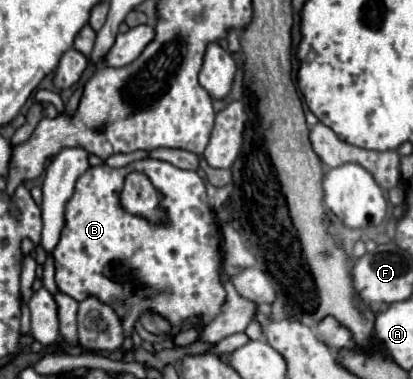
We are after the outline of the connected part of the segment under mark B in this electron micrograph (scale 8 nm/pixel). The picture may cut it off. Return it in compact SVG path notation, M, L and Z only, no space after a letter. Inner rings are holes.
M132 161L120 169L98 165L80 175L76 191L66 205L66 225L52 257L58 289L76 301L92 295L110 305L120 317L126 337L136 331L134 325L146 311L168 321L170 335L176 335L184 321L194 317L198 317L194 327L204 329L218 317L226 301L226 289L220 279L220 227L208 205L206 185L196 171L182 171L166 161ZM134 169L142 169L162 193L164 219L160 223L130 217L120 205L124 177Z

